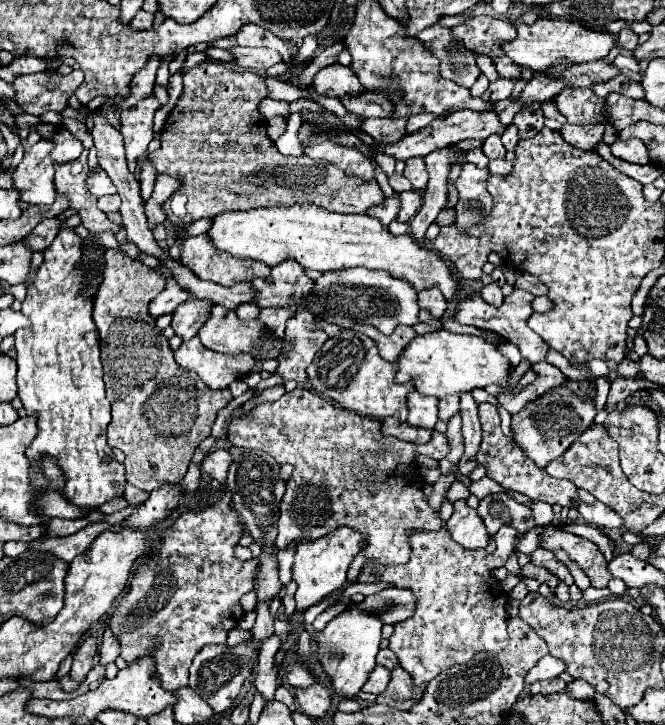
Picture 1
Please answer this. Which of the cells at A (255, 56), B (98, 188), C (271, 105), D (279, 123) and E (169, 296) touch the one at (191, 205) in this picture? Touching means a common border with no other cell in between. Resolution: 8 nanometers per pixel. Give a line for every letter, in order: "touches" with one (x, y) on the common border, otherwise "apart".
A: touches (248, 69)
B: apart
C: touches (258, 108)
D: touches (267, 135)
E: apart

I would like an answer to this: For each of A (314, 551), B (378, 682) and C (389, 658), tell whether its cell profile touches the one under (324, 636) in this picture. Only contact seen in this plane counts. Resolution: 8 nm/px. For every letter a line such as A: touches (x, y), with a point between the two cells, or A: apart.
A: apart
B: touches (367, 677)
C: touches (376, 656)

